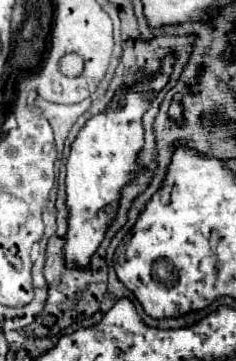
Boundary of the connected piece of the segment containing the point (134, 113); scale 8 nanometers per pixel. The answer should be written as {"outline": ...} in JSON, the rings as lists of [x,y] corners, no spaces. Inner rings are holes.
{"outline":[[[167,57],[163,61],[163,71],[157,73],[155,77],[143,77],[141,83],[137,83],[133,89],[129,91],[119,91],[115,95],[115,99],[111,101],[111,105],[91,117],[85,127],[79,131],[75,143],[71,145],[71,155],[67,161],[67,207],[69,207],[69,231],[67,231],[67,243],[65,243],[65,261],[69,267],[87,267],[93,253],[97,251],[99,243],[103,241],[105,229],[109,227],[109,223],[115,219],[117,215],[117,205],[119,205],[119,191],[125,183],[129,183],[129,179],[133,177],[133,173],[137,169],[141,169],[137,165],[137,153],[143,147],[143,125],[141,125],[141,117],[147,111],[147,107],[151,105],[151,99],[155,95],[155,91],[163,89],[169,81],[169,73],[173,67],[173,59]]]}

